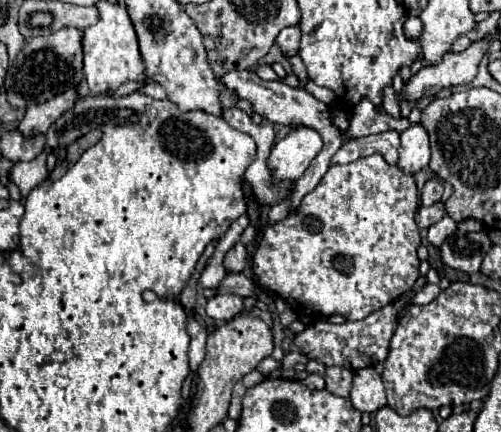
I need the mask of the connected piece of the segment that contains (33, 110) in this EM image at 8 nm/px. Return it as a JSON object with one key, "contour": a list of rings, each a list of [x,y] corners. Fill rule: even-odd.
{"contour":[[[70,88],[70,90],[62,92],[62,94],[46,100],[44,104],[30,106],[24,120],[20,122],[18,130],[24,136],[44,134],[54,120],[58,120],[66,110],[70,110],[74,106],[76,100],[78,100],[78,92],[76,92],[76,88]]]}

